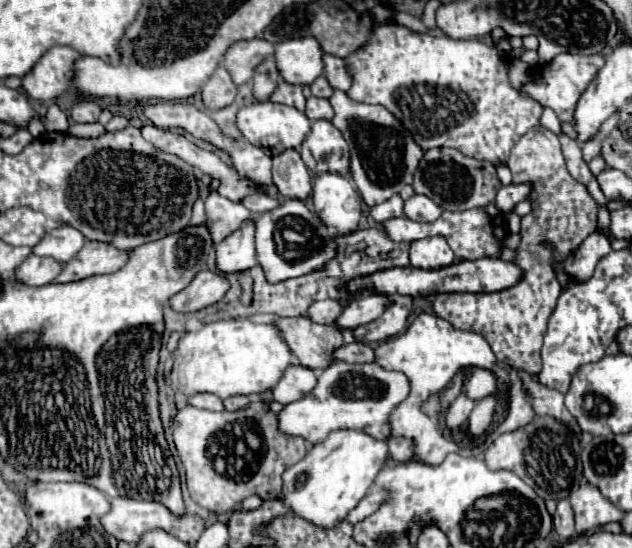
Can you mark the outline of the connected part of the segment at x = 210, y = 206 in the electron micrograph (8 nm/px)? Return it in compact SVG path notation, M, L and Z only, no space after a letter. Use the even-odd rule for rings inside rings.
M217 191L209 193L205 201L205 213L207 213L207 225L213 235L215 243L221 243L227 235L241 229L245 223L255 221L255 213L251 213L241 203L233 203L219 195Z

